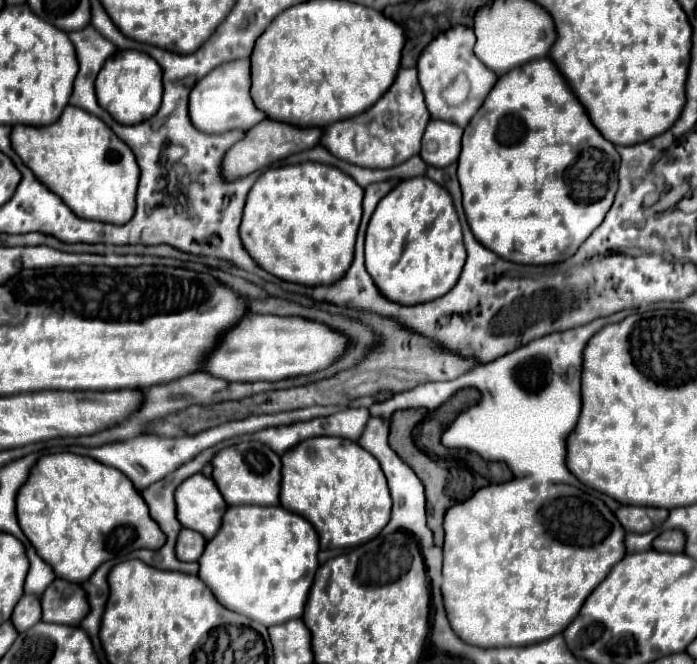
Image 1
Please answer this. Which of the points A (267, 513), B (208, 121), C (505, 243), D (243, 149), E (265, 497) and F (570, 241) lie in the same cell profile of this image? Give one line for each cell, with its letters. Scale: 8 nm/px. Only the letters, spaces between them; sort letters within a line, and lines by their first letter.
A
B
C F
D
E

